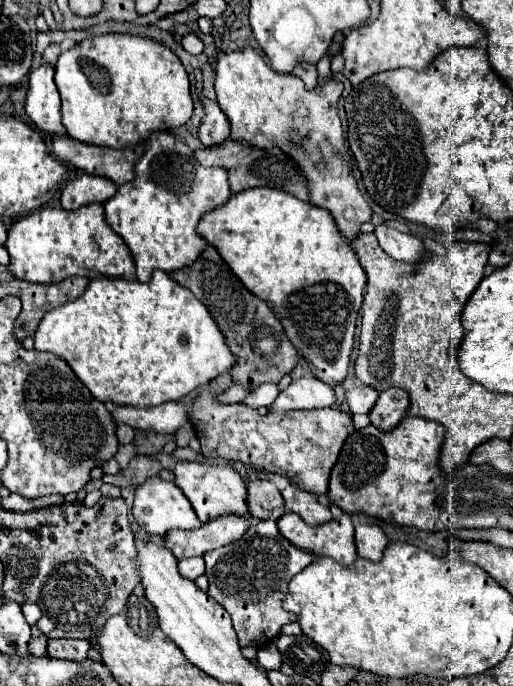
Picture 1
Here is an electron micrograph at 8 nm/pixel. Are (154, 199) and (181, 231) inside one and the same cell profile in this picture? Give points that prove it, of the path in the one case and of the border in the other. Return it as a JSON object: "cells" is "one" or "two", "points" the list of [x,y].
{"cells":"one","points":[[161,221],[167,233]]}

